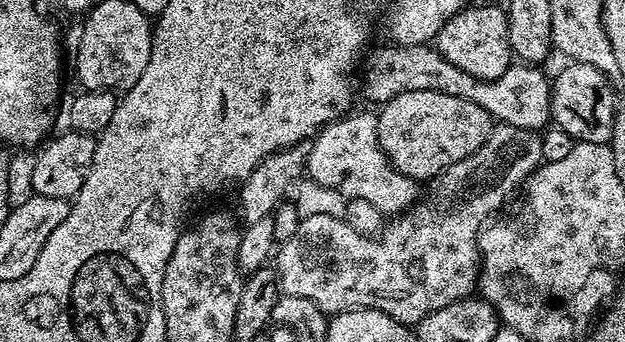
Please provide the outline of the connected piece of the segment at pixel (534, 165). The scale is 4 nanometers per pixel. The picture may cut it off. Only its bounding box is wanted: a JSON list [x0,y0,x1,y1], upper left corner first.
[275,123,542,326]

